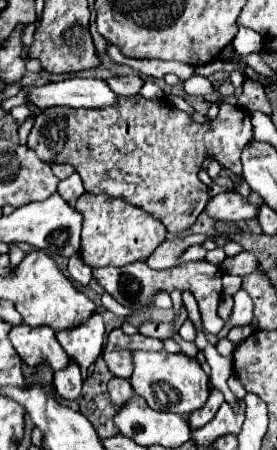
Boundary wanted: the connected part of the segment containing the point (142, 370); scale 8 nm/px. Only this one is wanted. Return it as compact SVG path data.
M135 351L133 353L135 371L131 375L131 385L139 397L147 401L147 405L155 411L169 411L177 415L191 415L193 411L201 409L209 397L209 377L197 363L187 355L169 355L167 351L149 353L149 351Z

